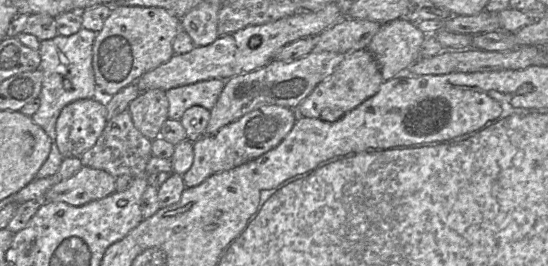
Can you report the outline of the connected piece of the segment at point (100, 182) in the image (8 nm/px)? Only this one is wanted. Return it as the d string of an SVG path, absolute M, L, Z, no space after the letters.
M82 166L72 177L53 185L45 193L43 202L83 206L116 192L115 180L115 177L104 170Z

